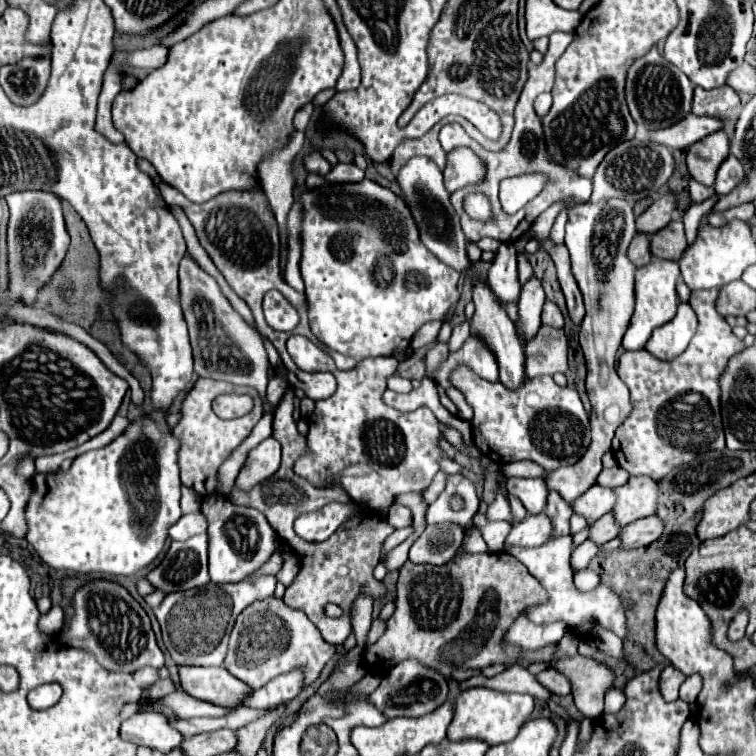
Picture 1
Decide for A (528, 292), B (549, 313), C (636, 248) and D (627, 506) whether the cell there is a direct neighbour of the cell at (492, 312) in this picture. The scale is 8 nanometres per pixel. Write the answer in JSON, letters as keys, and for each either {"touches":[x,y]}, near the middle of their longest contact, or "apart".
{"A":{"touches":[517,335]},"B":"apart","C":"apart","D":"apart"}

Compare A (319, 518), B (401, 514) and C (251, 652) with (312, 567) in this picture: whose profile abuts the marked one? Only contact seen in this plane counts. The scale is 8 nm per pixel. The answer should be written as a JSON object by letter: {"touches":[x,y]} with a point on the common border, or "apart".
{"A":{"touches":[333,534]},"B":{"touches":[389,522]},"C":{"touches":[296,609]}}

